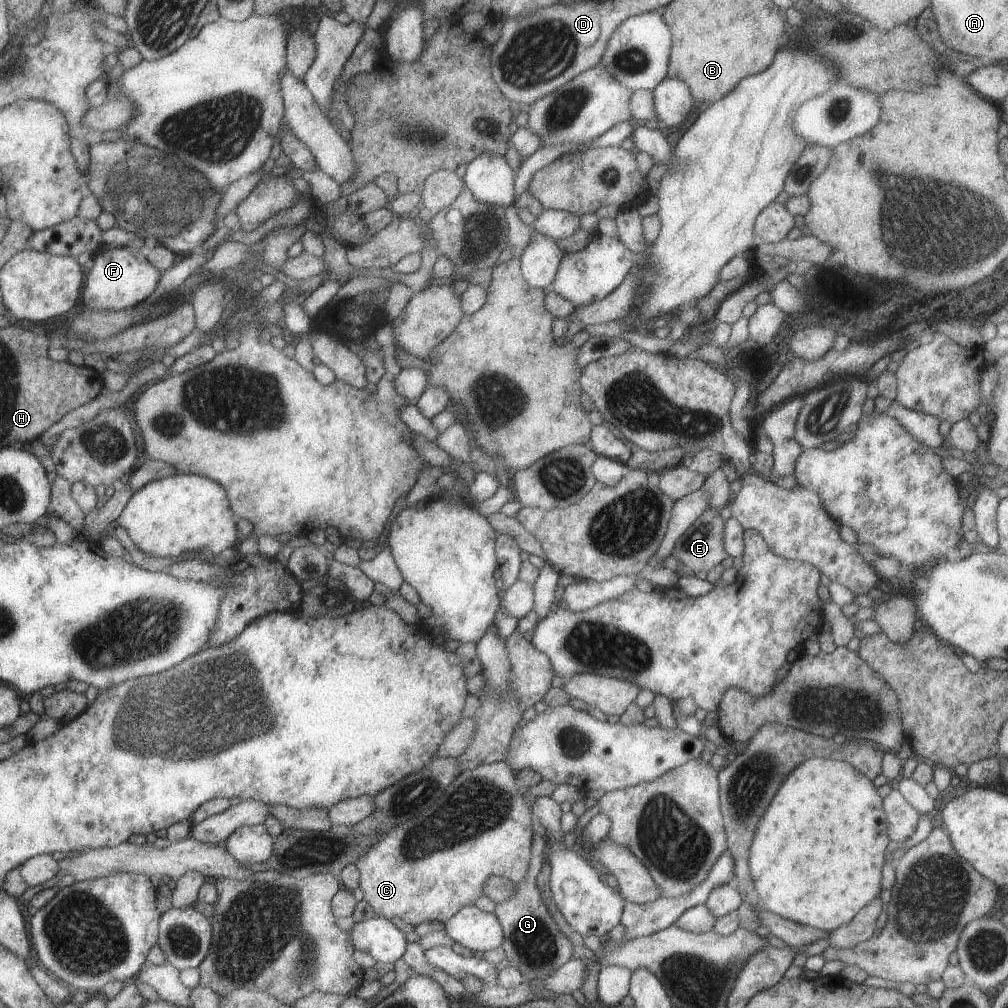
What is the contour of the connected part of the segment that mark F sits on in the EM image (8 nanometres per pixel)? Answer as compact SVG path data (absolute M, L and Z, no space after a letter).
M111 248L91 256L93 266L85 276L85 288L81 300L87 308L120 311L142 303L157 286L160 270L137 249Z

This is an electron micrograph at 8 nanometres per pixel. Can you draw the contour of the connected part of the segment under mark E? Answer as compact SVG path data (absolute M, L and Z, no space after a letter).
M709 506L675 540L671 555L692 570L693 574L699 570L708 571L728 556L723 546L723 531L724 519L719 515L718 509Z

